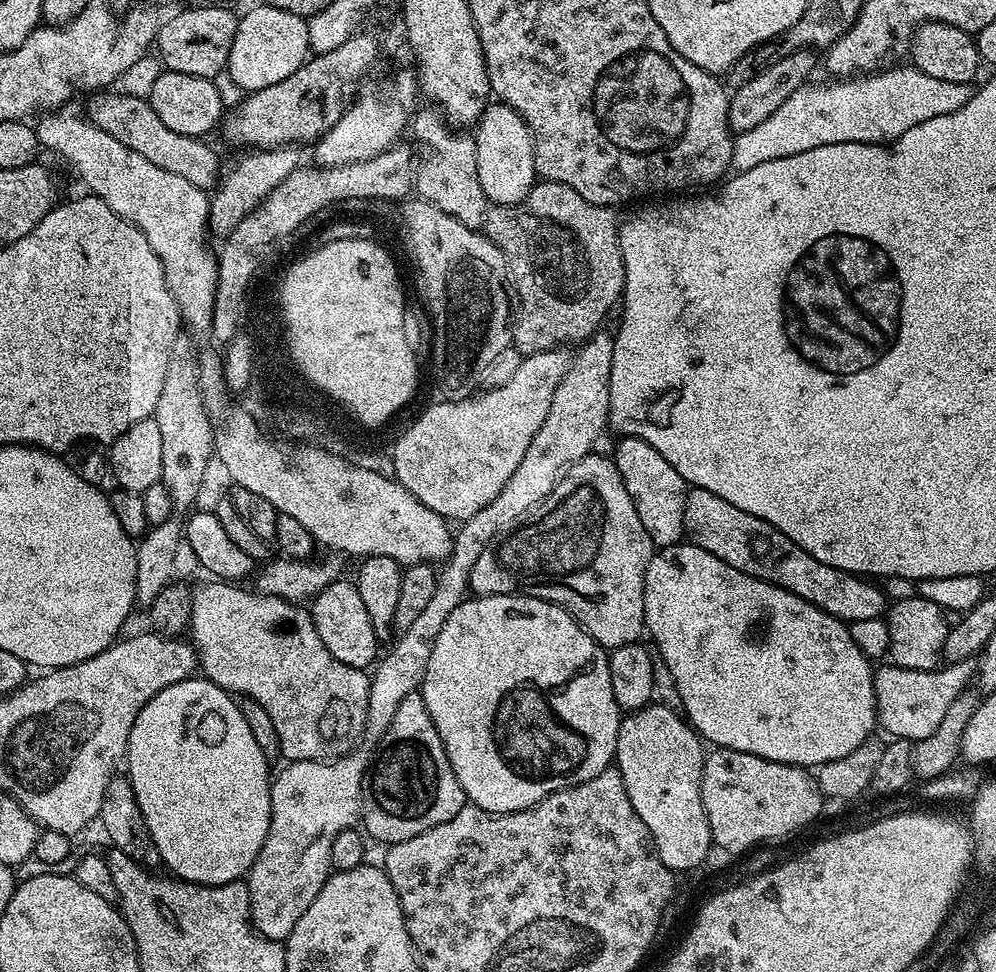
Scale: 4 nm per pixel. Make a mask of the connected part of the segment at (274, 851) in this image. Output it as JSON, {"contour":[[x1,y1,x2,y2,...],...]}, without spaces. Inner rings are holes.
{"contour":[[360,750,353,751,346,756,340,756,336,760,293,760,283,765,285,768,280,773,275,773,274,779,271,781,272,789,272,817,270,818,270,826,268,833,264,839,264,849,256,856,255,862,246,873,246,883,248,885,248,907,253,928,265,936,267,940,287,941,288,935,294,930,294,926,298,926,298,918,302,918,302,914,306,914,306,910,310,910,310,902,314,902,314,898,318,898,318,890,322,890,322,886,327,882,330,873,333,871,332,859,330,858,330,846,334,842,334,838,338,838,338,834,342,834,342,830,353,827,361,819,362,816,362,792,360,796,360,783,365,783,366,768,364,772,364,756]]}

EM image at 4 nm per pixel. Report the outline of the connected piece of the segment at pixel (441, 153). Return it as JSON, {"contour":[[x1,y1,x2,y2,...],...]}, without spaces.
{"contour":[[424,107,428,108,422,109,413,120,412,117,410,120,410,132,412,128,413,134,428,147,429,152,424,165,421,168,419,165,414,180,415,191,425,204,433,204,439,212,450,214,450,218,458,218,462,226,483,229,490,201,482,190,482,182,478,182,476,141,471,135,457,134,453,131,435,107]]}

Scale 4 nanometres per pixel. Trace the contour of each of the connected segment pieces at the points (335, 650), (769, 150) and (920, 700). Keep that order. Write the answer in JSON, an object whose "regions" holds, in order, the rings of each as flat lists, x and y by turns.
{"regions":[[[339,578,325,586,315,595,310,605,312,605,310,615,314,622,314,630,318,630,318,638,322,638,322,646,326,646,326,650,330,650,330,654,334,654,338,662,346,666,367,669,377,659,378,637,370,614,366,614,362,594,358,594,356,585,351,579]],[[915,66,883,72,849,82,832,82,826,88,805,86,790,94,790,98,786,98,766,122,754,126,754,130,739,133,733,139,735,171,754,170,754,166,762,162,802,154,823,144,884,144,922,122,930,122,930,118,942,118,942,114,966,106,970,95,969,85,942,82]],[[975,659,948,664,945,672,887,667,877,667,872,678,876,695,876,719,879,727,889,732,889,737,913,742,930,738,930,734,938,730,942,718,946,718,946,710,950,710,950,702,962,695,966,680,969,681,976,674]]]}

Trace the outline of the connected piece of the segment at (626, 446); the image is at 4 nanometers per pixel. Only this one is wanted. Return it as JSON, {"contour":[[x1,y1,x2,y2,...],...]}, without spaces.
{"contour":[[625,436,617,441,614,463,626,486,626,494,630,494,634,502,634,510,638,510,638,518,642,518,642,526,646,526,646,534,650,534,657,549,681,543,685,539,684,507,690,491,689,481,684,480,647,440]]}

